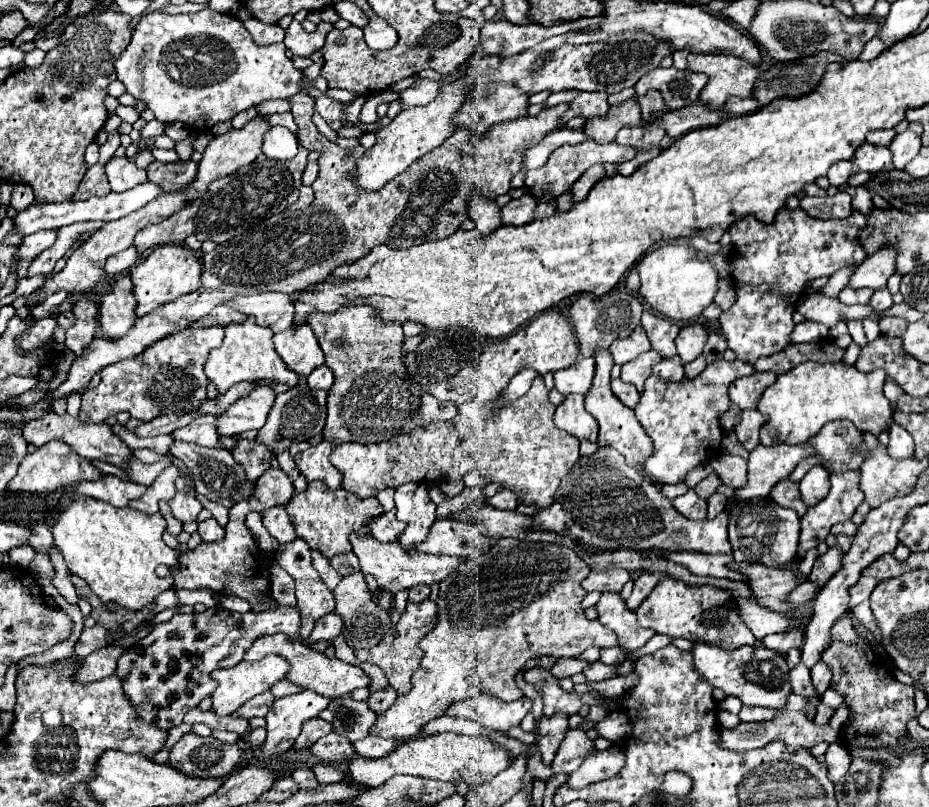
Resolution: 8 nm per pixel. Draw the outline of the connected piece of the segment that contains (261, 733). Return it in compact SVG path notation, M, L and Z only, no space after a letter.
M256 728L256 730L252 730L250 734L242 736L242 742L244 742L246 748L250 748L250 744L252 744L252 746L260 746L260 744L264 742L264 736L266 736L266 730L264 730L264 728Z

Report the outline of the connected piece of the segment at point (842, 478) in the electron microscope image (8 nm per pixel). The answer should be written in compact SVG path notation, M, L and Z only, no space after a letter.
M852 470L852 472L842 472L842 474L832 474L830 476L830 482L832 482L832 488L830 488L830 494L816 506L808 508L808 512L802 516L802 530L800 530L800 542L798 542L798 558L804 558L808 550L816 548L820 542L826 540L826 536L830 534L830 528L844 522L844 520L850 520L854 510L860 506L860 502L864 500L864 494L860 492L858 488L858 480L860 480L860 474L858 470Z

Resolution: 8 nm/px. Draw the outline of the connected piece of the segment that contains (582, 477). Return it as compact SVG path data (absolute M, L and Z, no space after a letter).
M600 448L592 458L580 458L576 468L562 480L558 488L558 498L550 508L540 510L532 516L534 524L544 530L568 532L576 536L580 544L588 544L588 548L638 548L652 550L662 554L664 550L696 550L704 554L732 554L728 542L728 514L720 512L716 520L704 520L704 524L696 520L688 520L676 512L670 500L662 496L658 486L654 486L642 472L624 464L624 456L614 448Z

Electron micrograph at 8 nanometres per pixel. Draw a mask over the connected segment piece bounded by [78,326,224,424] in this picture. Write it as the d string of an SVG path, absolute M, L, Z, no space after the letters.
M188 326L176 332L176 336L168 336L168 340L160 340L160 344L146 348L144 356L104 368L100 372L100 384L94 390L86 390L82 394L78 418L98 424L104 422L106 416L128 412L132 418L150 422L162 414L196 412L206 398L208 378L204 374L204 364L208 360L208 352L220 346L222 338L224 328L202 328L192 332Z

